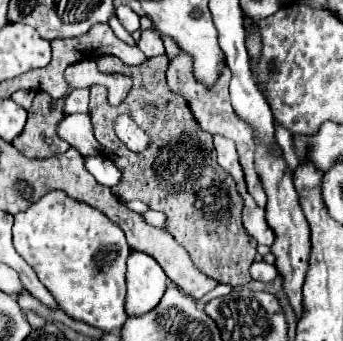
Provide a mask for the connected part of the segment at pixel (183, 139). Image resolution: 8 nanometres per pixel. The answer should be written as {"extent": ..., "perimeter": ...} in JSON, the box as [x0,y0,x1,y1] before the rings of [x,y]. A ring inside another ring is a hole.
{"extent":[90,57,258,287],"perimeter":[[[100,57],[100,67],[106,69],[104,73],[128,73],[134,79],[128,97],[118,107],[112,107],[106,101],[106,87],[90,87],[90,117],[94,135],[104,147],[104,157],[122,171],[122,181],[112,189],[112,193],[122,201],[140,199],[150,209],[164,213],[166,231],[188,249],[198,269],[208,277],[232,287],[250,283],[252,277],[248,269],[254,263],[258,243],[242,225],[244,199],[238,193],[234,177],[218,167],[212,135],[200,129],[188,101],[170,91],[166,85],[168,57],[152,57],[136,67],[128,67],[116,57]],[[144,103],[152,103],[156,107],[154,113],[144,111]],[[120,113],[130,113],[152,137],[150,147],[144,153],[120,153],[120,139],[114,133],[114,119]]]}

